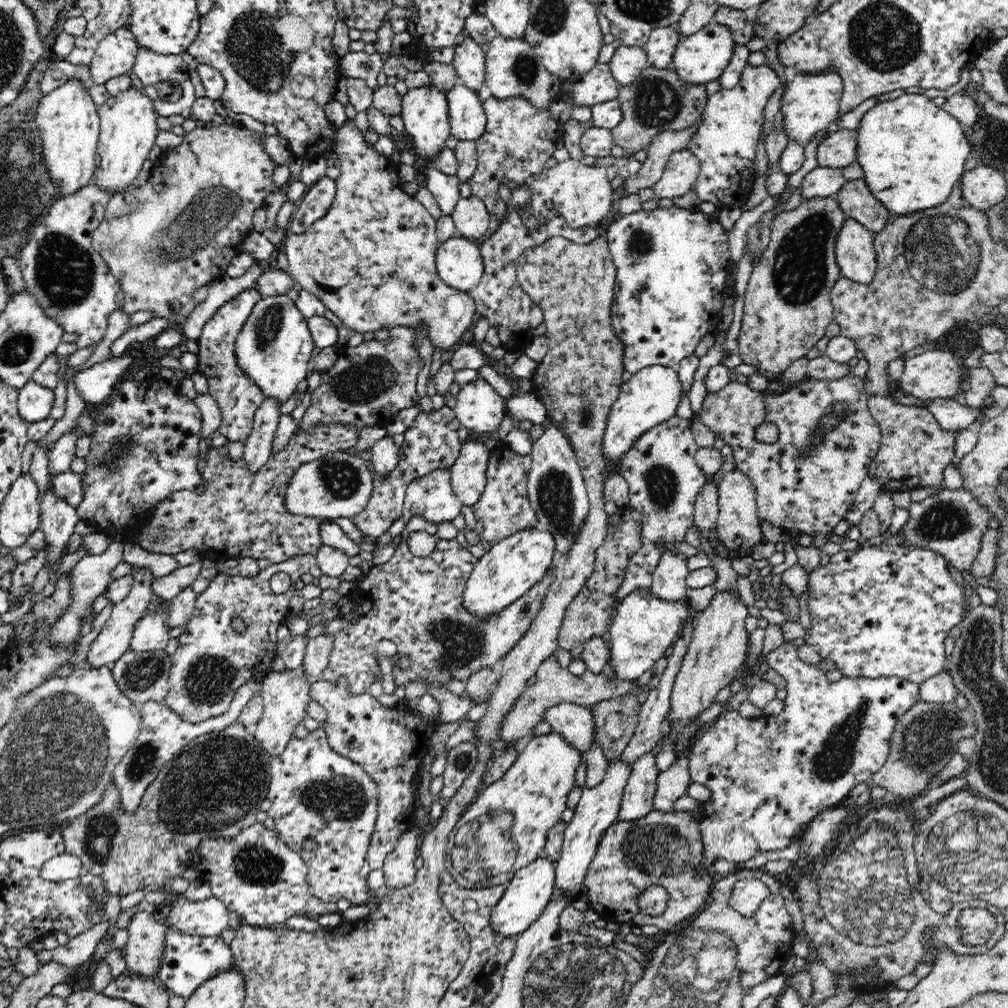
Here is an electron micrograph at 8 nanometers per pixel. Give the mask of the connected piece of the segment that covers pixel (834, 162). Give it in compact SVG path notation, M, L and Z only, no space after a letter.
M840 129L828 134L818 147L818 163L820 167L844 169L858 162L857 130Z

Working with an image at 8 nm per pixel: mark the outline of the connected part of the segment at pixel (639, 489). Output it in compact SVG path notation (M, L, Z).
M673 416L671 420L644 434L625 455L622 455L615 468L628 482L630 506L642 513L643 524L643 545L630 559L624 582L619 591L615 592L618 602L636 588L651 586L652 571L658 566L660 556L664 552L664 548L660 548L662 542L666 544L682 540L686 530L694 522L695 503L704 484L705 472L695 459L699 447L690 426L690 419Z

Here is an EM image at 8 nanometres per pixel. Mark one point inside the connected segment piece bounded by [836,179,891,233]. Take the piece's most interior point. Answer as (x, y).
(855, 198)

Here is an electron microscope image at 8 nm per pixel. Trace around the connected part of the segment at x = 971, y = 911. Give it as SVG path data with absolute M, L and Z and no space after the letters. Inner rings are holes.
M970 907L960 912L957 922L962 945L984 944L997 929L997 921L988 909Z

